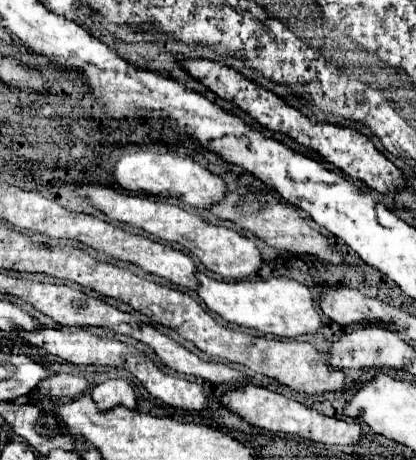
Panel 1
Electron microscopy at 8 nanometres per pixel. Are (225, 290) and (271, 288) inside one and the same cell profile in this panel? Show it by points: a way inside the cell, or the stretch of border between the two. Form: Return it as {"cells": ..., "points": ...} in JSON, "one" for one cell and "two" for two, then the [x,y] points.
{"cells":"one","points":[[248,295]]}

